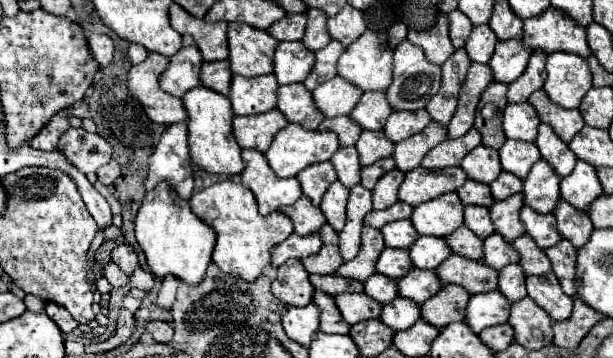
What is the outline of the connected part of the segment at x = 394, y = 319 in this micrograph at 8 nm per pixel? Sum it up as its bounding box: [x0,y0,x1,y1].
[380,298,420,330]

